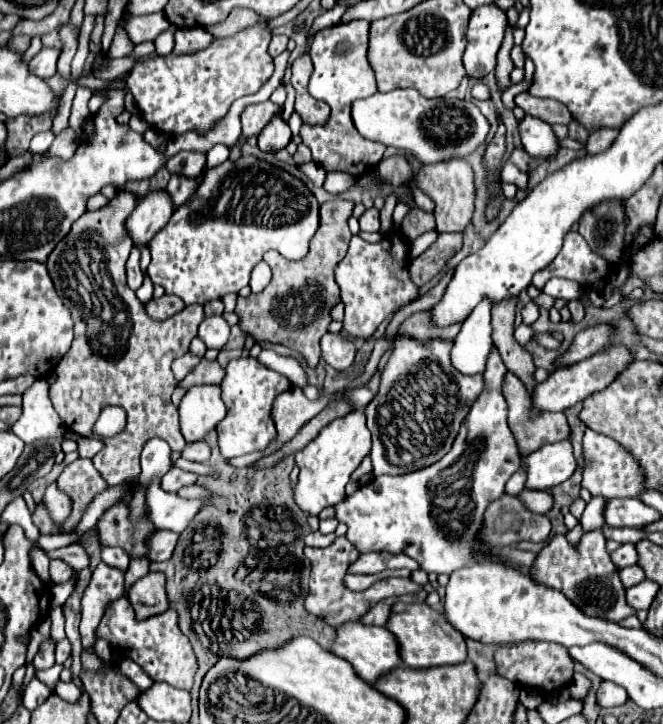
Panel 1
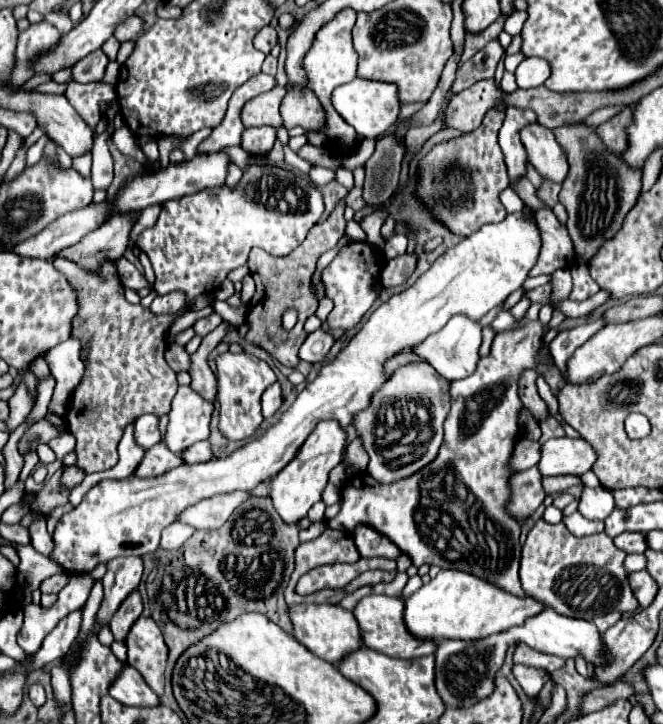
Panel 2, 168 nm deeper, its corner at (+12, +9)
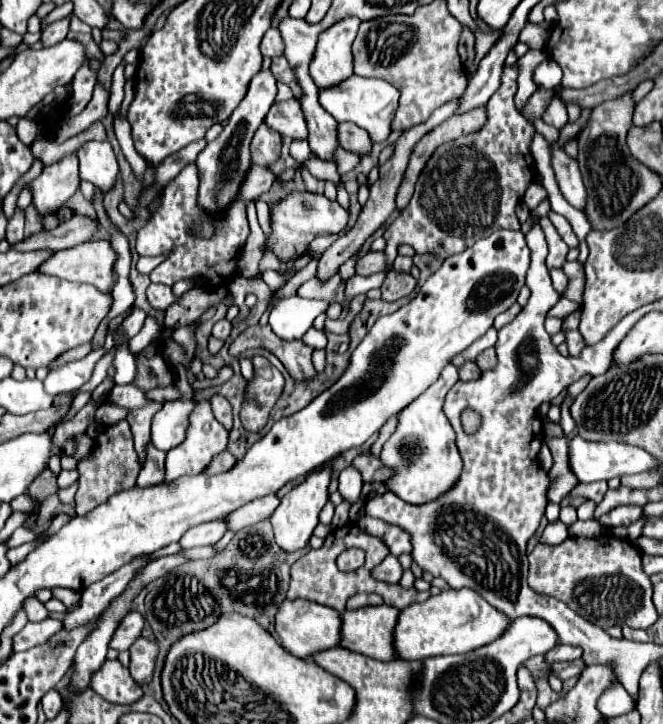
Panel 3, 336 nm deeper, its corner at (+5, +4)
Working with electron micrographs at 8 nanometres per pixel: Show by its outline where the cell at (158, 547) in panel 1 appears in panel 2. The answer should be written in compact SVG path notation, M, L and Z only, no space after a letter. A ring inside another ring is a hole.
M172 523L164 529L162 539L160 539L160 549L178 549L190 535L194 533L194 529L190 525L184 523Z

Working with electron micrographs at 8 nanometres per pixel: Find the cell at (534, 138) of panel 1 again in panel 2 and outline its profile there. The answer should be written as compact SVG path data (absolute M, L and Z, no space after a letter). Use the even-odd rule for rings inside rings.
M540 123L526 125L520 131L520 141L526 147L528 161L536 167L536 171L556 183L562 183L568 173L566 153L556 143L554 133L550 129L544 129Z

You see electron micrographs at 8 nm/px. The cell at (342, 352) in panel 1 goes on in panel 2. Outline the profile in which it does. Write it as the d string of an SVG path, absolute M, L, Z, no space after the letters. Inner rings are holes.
M318 329L314 333L310 333L306 337L306 341L300 347L300 359L308 361L308 363L318 363L324 361L326 353L330 351L330 347L334 345L334 337L330 331L326 329Z

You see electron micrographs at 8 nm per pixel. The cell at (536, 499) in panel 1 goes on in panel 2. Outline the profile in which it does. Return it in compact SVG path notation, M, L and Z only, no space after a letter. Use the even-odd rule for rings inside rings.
M544 477L542 485L546 495L558 495L572 485L580 485L580 479L578 477Z

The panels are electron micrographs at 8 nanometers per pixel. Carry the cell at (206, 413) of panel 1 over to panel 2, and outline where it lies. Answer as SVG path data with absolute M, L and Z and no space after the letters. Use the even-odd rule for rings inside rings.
M189 385L179 386L178 393L172 399L172 411L168 413L170 421L164 437L168 449L180 455L192 443L208 439L212 411L214 403L204 401L204 397L200 397L200 393Z

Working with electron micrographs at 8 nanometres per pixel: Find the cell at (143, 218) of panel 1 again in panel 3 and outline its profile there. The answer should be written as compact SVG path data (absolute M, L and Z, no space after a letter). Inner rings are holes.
M85 242L53 254L43 266L39 266L39 272L69 282L87 282L101 292L111 292L115 260L117 254L109 242Z

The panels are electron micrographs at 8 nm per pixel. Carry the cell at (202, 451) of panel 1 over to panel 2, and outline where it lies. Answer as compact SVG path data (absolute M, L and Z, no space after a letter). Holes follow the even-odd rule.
M198 441L196 445L190 445L188 449L184 449L182 459L184 459L184 463L202 463L202 461L212 459L210 443L208 441Z

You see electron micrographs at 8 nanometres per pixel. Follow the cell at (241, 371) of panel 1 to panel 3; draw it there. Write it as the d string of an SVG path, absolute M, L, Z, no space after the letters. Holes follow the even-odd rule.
M255 356L253 366L255 378L247 386L241 422L249 432L259 432L265 426L279 394L283 392L285 380L283 374L263 356Z

